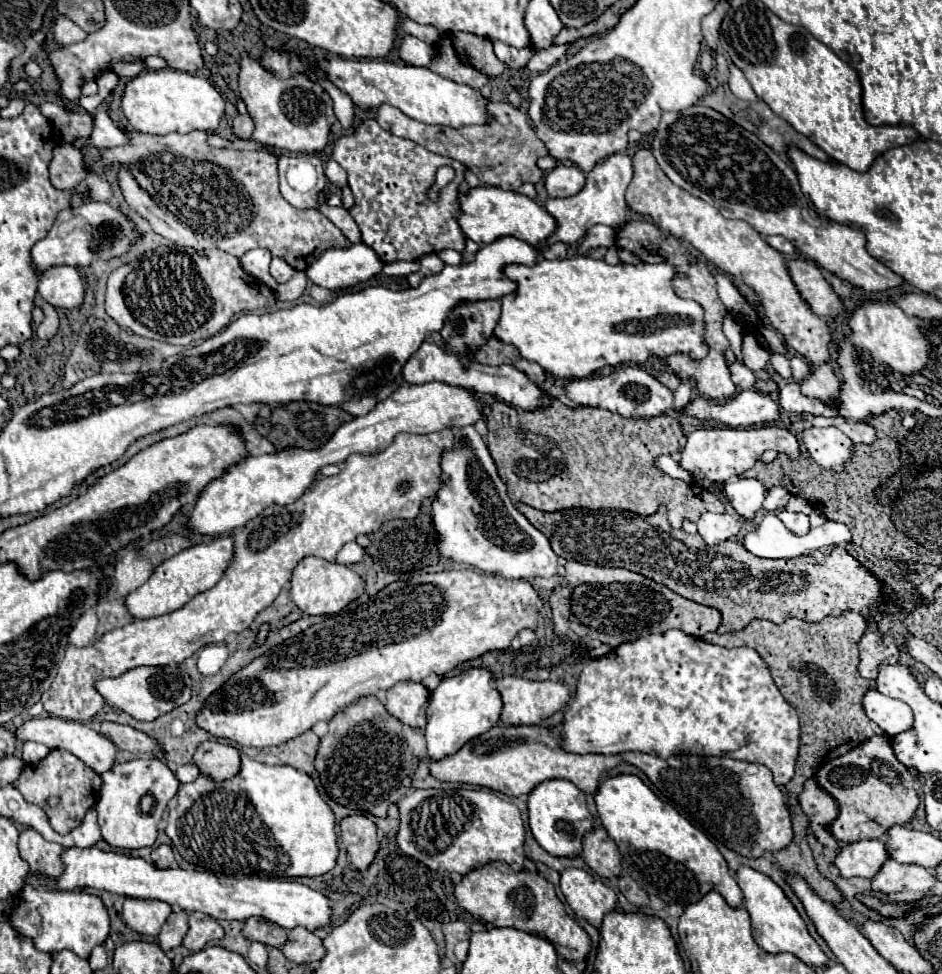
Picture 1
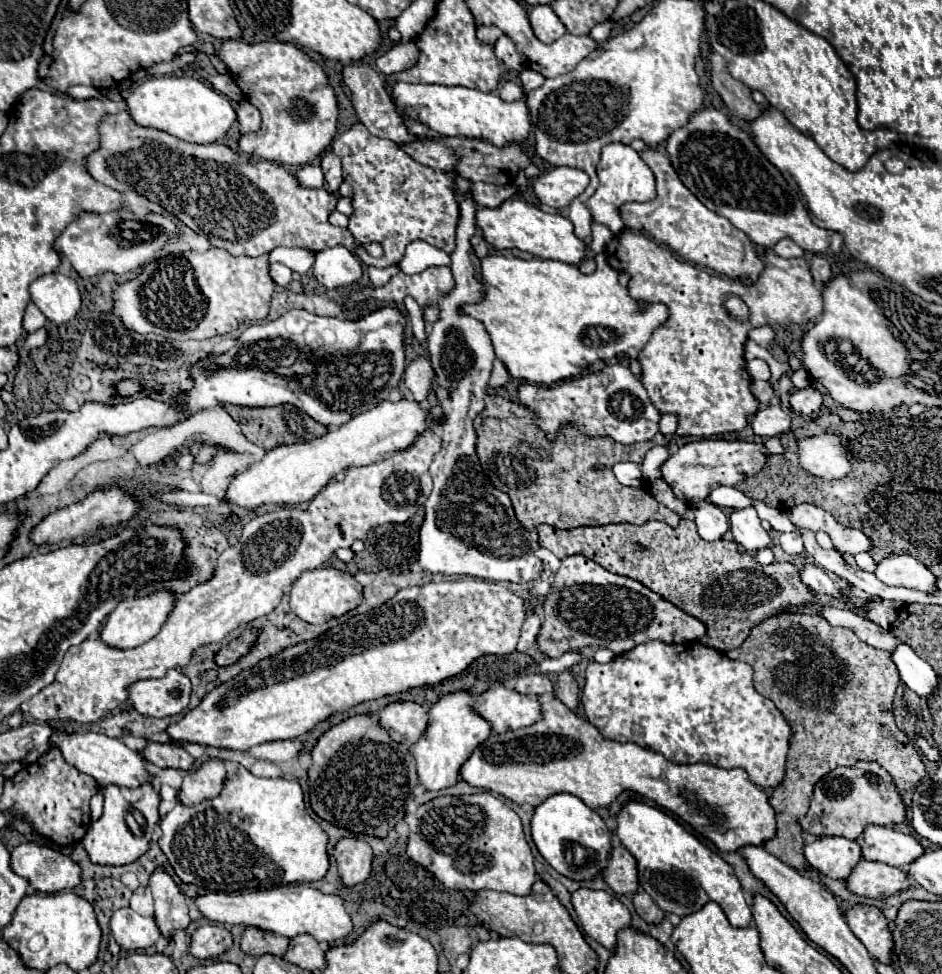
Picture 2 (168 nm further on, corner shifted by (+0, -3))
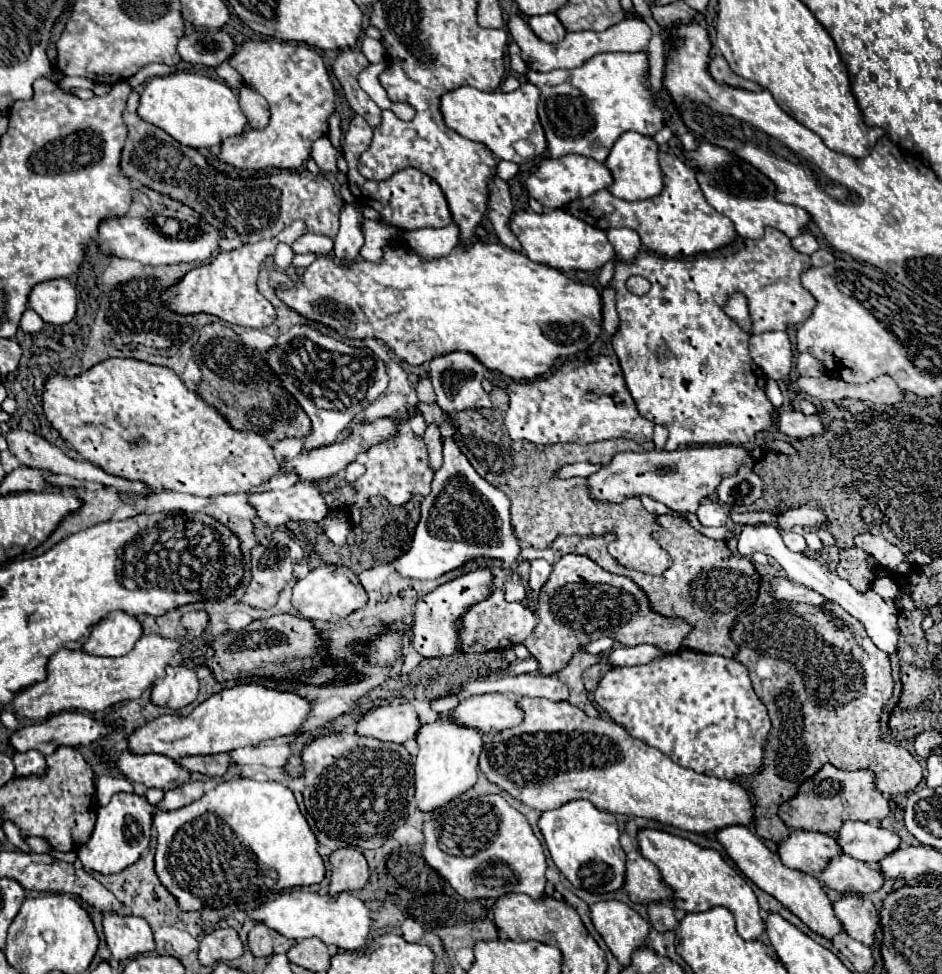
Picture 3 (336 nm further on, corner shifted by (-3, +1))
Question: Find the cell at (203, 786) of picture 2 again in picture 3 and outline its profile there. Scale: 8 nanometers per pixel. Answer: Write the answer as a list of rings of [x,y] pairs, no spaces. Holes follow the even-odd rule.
[[[185,782],[183,786],[165,792],[161,802],[157,804],[157,808],[165,810],[165,812],[177,810],[177,808],[183,808],[183,806],[199,800],[201,796],[203,796],[203,782]]]

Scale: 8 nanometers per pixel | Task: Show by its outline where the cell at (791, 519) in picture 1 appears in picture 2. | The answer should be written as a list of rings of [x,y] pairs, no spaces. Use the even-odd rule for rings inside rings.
[[[784,532],[784,534],[780,534],[780,546],[788,554],[802,554],[804,552],[802,534],[798,534],[798,532]]]

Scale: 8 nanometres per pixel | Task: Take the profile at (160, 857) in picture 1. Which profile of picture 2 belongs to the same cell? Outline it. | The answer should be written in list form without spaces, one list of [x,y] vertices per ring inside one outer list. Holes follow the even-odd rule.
[[[156,868],[150,876],[150,890],[156,906],[156,920],[160,932],[166,940],[172,938],[172,932],[186,930],[190,924],[188,916],[188,898],[182,894],[178,884],[164,868]]]

